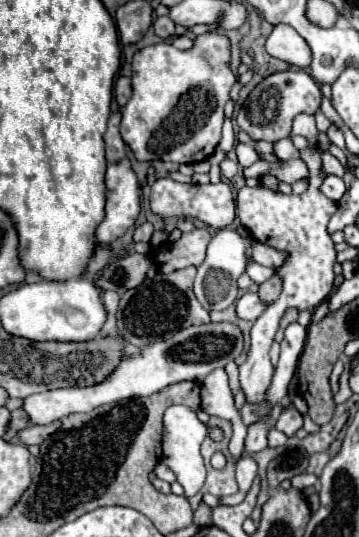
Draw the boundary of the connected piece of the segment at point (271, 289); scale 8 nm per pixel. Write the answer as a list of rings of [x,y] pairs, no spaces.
[[[271,276],[267,282],[263,282],[257,290],[259,298],[265,302],[265,304],[271,304],[275,302],[275,298],[279,296],[279,290],[281,290],[281,282],[279,282],[279,276]]]

